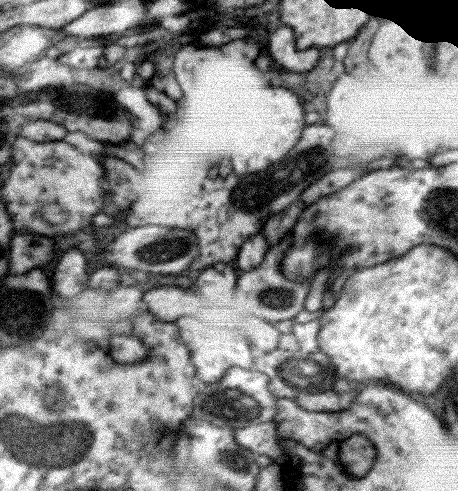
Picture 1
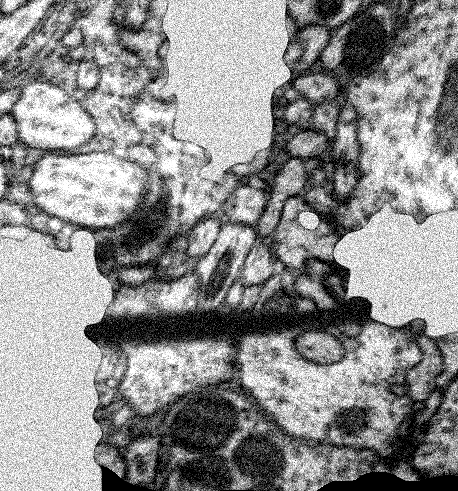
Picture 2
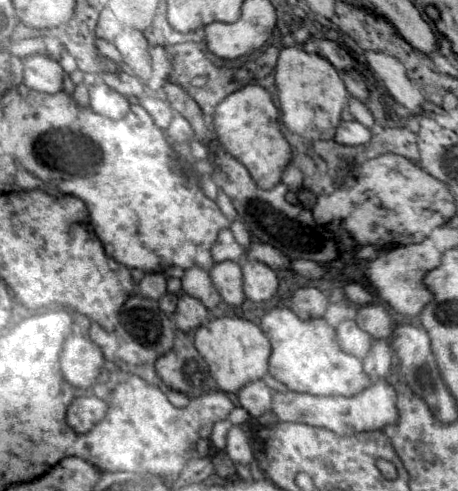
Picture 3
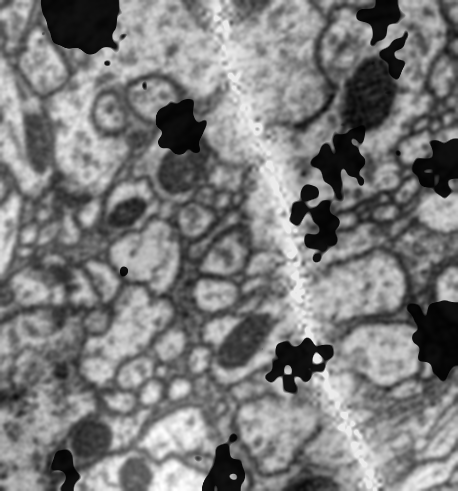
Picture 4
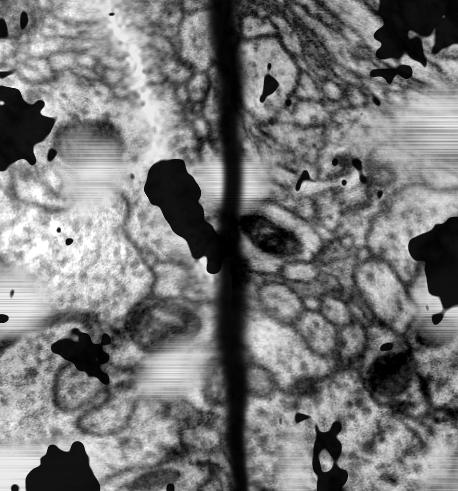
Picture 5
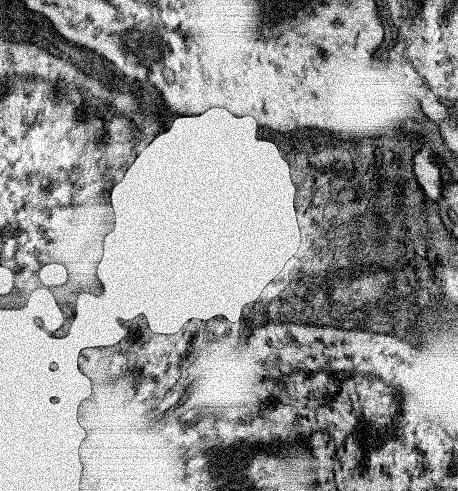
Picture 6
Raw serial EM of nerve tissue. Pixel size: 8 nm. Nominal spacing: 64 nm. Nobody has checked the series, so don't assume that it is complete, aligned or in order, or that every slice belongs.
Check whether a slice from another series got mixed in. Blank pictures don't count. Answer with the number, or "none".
6

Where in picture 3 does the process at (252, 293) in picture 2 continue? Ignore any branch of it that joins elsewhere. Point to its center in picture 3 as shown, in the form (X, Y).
(168, 304)

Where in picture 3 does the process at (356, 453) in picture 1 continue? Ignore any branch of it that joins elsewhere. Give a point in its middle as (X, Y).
(82, 360)

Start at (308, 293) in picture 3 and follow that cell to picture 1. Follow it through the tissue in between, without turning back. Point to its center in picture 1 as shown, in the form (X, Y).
(121, 303)

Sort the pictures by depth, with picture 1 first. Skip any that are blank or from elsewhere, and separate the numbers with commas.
1, 2, 5, 4, 3

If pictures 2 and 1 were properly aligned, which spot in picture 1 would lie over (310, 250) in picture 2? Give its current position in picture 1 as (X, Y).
(226, 368)

